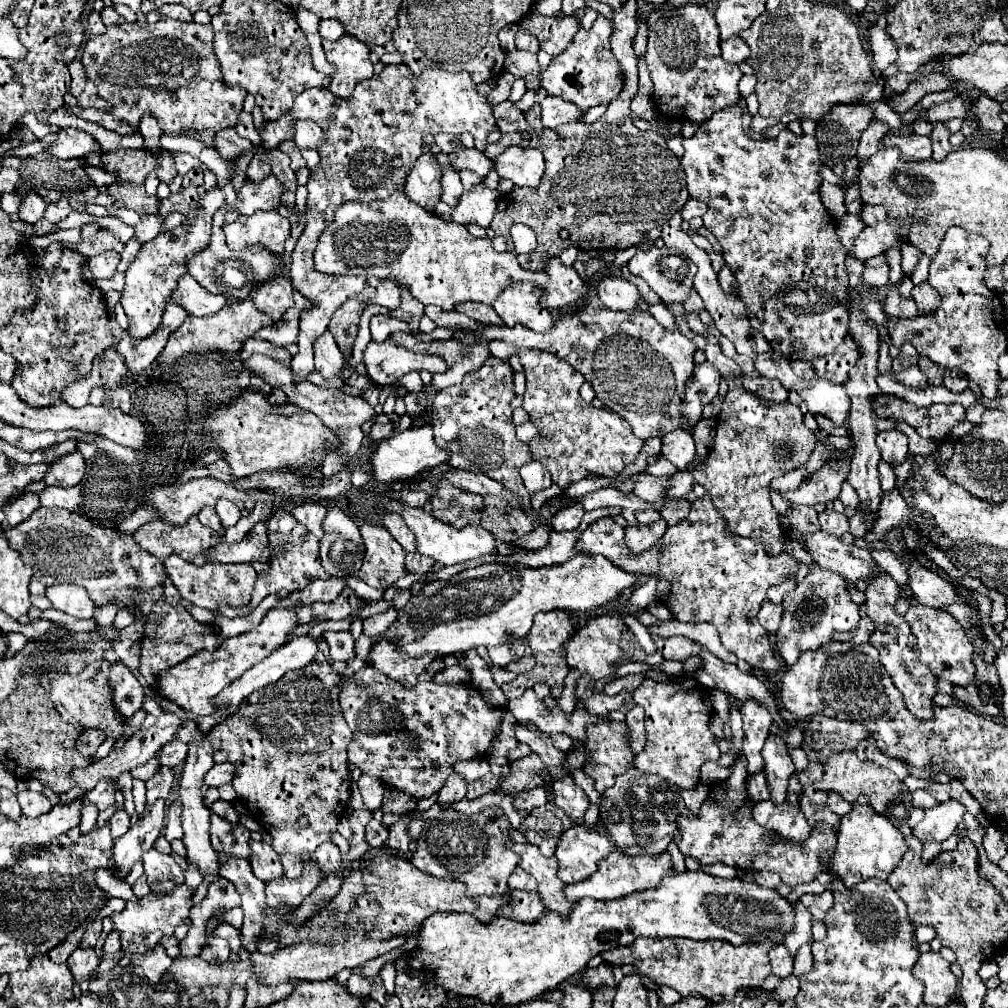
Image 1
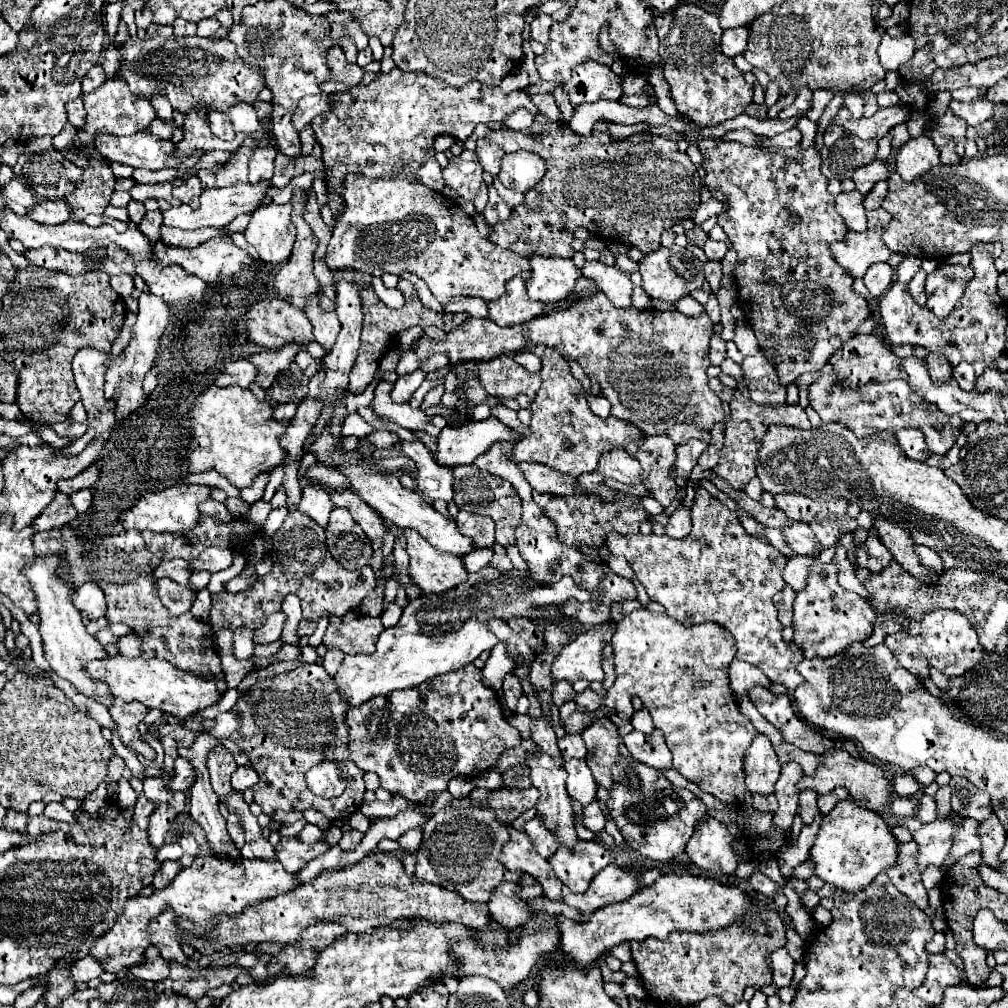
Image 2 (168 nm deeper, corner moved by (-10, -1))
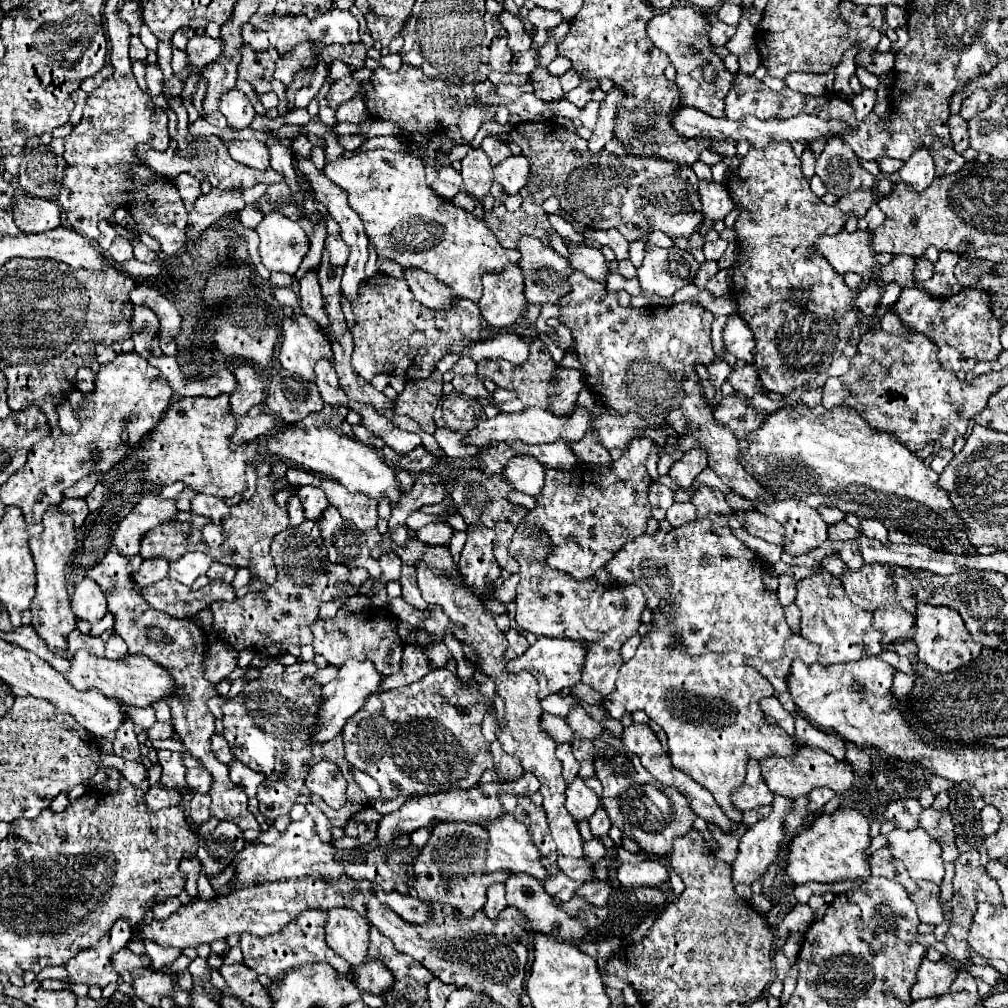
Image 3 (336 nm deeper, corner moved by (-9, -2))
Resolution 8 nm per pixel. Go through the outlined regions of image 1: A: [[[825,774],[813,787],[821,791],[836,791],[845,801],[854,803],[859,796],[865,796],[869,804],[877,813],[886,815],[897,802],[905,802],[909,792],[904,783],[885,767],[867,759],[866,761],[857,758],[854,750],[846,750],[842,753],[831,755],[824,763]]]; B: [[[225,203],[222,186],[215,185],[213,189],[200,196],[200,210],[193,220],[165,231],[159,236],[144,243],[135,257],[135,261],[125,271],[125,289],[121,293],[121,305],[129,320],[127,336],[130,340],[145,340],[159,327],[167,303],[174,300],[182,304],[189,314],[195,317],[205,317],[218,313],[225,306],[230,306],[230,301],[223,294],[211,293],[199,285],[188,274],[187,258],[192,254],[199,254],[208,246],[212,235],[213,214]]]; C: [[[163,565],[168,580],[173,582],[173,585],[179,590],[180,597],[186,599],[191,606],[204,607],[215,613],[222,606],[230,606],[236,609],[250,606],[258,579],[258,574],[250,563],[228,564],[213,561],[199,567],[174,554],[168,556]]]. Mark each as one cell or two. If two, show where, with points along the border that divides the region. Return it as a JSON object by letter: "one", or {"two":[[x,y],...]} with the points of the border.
{"A":"one","B":{"two":[[187,274],[178,281],[171,296],[172,299]]},"C":"one"}

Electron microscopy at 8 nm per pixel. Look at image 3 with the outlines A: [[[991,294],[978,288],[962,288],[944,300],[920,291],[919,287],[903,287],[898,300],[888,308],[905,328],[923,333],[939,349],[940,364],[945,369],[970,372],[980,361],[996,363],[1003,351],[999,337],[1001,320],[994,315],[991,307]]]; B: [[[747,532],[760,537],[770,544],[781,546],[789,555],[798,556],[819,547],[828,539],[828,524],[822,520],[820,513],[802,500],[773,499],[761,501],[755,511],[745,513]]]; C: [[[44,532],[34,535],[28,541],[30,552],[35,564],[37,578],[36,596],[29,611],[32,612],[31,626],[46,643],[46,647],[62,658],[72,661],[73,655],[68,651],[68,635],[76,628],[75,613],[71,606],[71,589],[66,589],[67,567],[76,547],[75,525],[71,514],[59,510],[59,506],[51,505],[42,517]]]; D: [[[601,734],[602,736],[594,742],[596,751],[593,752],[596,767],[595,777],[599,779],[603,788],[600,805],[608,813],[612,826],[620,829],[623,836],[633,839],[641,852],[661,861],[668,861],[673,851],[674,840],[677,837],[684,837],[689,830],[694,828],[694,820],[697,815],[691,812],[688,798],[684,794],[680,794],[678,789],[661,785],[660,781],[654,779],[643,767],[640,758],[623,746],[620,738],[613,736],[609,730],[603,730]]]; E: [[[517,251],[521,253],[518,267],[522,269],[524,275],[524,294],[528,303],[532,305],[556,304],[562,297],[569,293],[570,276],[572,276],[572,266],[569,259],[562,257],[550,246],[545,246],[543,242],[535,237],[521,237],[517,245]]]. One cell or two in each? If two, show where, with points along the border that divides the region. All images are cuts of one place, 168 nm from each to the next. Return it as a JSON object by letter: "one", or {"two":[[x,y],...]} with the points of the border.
{"A":"one","B":{"two":[[756,510],[775,518],[784,527],[782,545]]},"C":"one","D":"one","E":"one"}

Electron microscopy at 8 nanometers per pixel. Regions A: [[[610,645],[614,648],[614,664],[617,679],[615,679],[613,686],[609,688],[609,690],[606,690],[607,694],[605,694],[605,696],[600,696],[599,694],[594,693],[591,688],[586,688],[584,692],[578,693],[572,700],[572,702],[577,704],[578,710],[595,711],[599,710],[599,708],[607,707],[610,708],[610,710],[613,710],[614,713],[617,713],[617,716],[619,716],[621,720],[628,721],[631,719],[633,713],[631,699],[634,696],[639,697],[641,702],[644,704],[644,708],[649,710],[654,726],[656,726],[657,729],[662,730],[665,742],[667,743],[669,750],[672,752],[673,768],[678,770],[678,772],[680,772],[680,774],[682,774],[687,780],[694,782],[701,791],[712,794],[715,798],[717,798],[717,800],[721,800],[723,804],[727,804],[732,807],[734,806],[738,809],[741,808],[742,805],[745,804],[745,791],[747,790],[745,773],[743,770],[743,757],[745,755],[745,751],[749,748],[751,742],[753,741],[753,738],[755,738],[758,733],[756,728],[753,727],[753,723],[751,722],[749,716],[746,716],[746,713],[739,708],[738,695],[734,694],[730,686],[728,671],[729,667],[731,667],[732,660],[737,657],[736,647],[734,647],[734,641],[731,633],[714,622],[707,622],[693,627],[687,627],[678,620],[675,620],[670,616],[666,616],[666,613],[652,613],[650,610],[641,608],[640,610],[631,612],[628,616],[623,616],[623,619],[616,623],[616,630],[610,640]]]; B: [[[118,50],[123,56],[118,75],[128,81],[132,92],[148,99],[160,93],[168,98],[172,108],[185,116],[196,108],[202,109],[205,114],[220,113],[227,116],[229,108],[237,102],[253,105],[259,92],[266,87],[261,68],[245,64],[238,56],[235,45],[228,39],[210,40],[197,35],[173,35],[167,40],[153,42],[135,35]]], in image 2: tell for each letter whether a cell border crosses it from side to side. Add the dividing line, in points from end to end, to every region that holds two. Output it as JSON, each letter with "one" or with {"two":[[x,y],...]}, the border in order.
{"A":"one","B":"one"}

